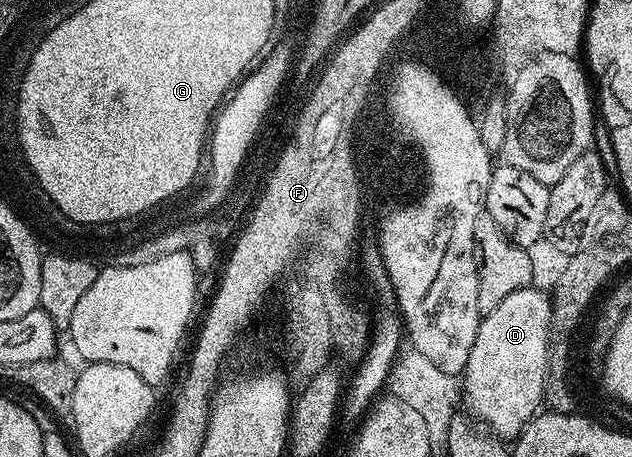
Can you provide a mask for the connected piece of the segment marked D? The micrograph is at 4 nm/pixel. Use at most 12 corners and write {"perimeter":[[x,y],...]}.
{"perimeter":[[510,293],[462,376],[473,420],[515,440],[544,403],[552,300]]}

